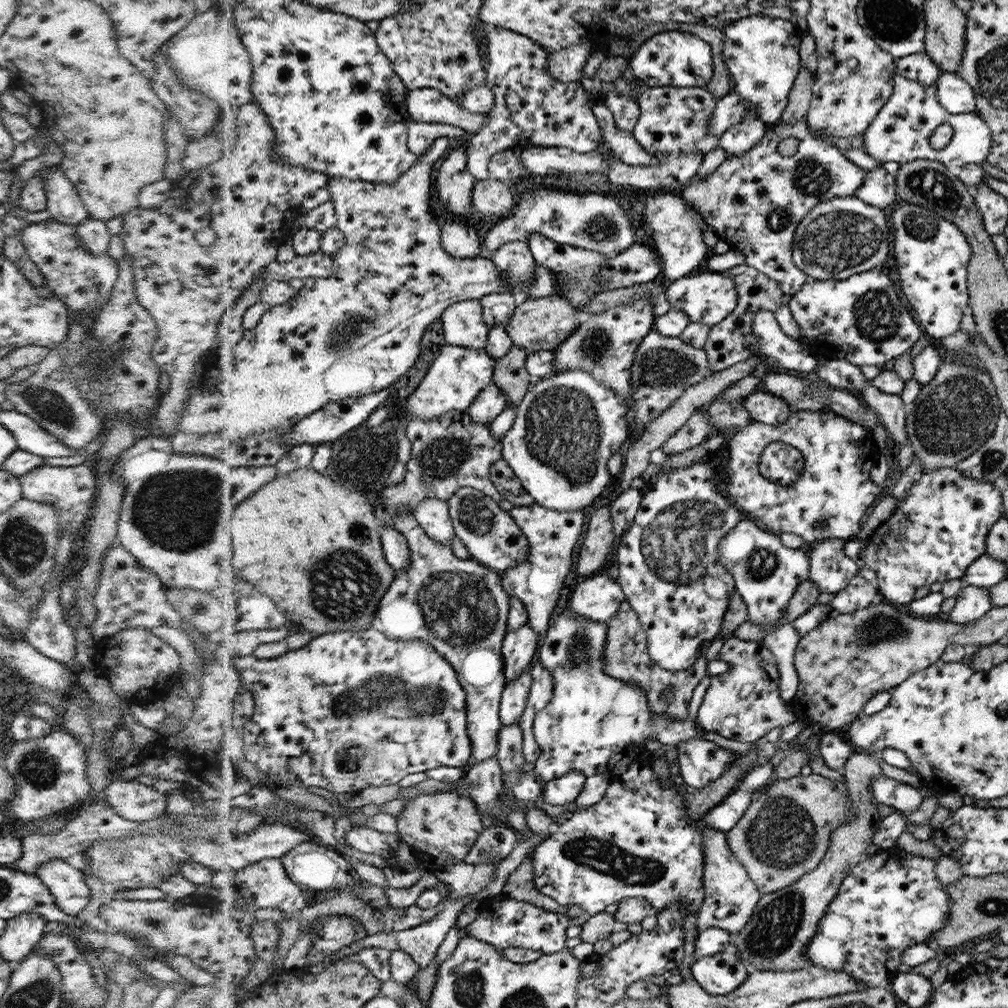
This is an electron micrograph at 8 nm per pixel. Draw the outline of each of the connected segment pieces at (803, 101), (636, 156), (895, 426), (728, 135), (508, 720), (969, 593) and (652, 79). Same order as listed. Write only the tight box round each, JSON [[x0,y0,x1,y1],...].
[[781,65,813,124],[593,102,661,166],[859,384,909,446],[719,115,767,156],[500,667,533,724],[947,584,993,625],[630,31,712,87]]

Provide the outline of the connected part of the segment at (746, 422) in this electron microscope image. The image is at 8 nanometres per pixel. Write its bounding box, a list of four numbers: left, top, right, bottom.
[705,397,754,435]

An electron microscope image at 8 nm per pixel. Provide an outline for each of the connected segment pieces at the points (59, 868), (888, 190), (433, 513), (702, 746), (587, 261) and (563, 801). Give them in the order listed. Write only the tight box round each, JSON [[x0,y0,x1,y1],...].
[[35,858,90,915],[856,166,899,211],[416,498,457,545],[676,738,738,789],[527,232,610,311],[543,771,586,806]]

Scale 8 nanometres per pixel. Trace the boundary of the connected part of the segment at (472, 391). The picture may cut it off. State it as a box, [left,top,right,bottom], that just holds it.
[408,345,496,420]

